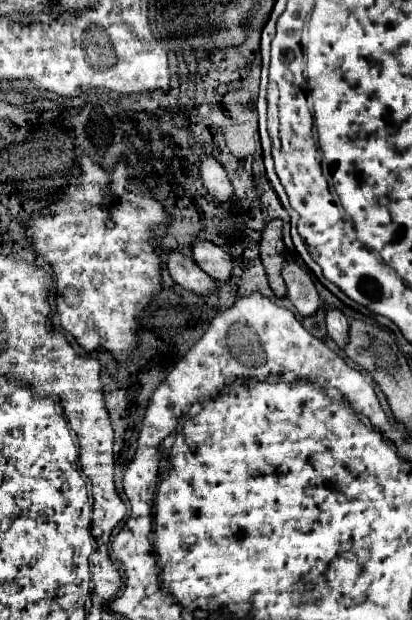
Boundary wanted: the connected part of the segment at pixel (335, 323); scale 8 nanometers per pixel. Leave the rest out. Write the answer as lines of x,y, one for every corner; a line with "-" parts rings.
341,310
327,312
327,330
339,348
345,348
349,342
349,322

